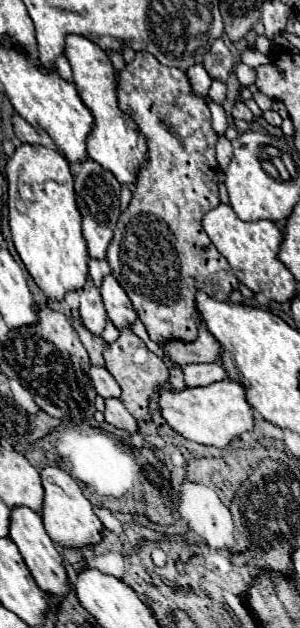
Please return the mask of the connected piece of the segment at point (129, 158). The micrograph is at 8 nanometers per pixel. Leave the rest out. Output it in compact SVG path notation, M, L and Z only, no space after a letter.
M67 35L65 37L65 57L71 63L73 69L73 83L77 85L79 97L85 103L85 107L93 113L93 129L87 139L87 153L93 161L97 161L101 167L109 169L119 183L135 183L137 171L141 163L147 157L147 145L143 135L137 127L133 127L131 117L127 117L117 107L117 95L115 95L115 67L109 61L107 53L99 49L93 41L89 41L83 35Z

